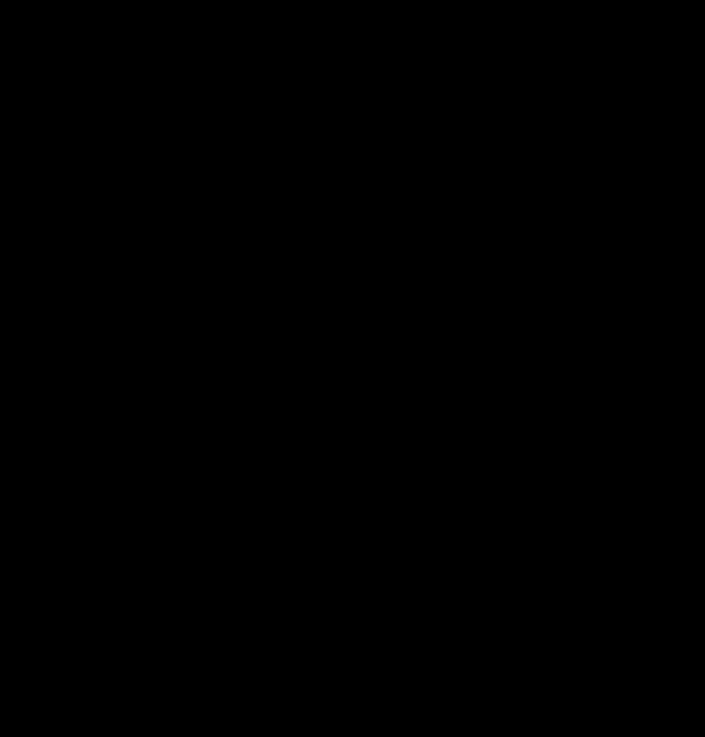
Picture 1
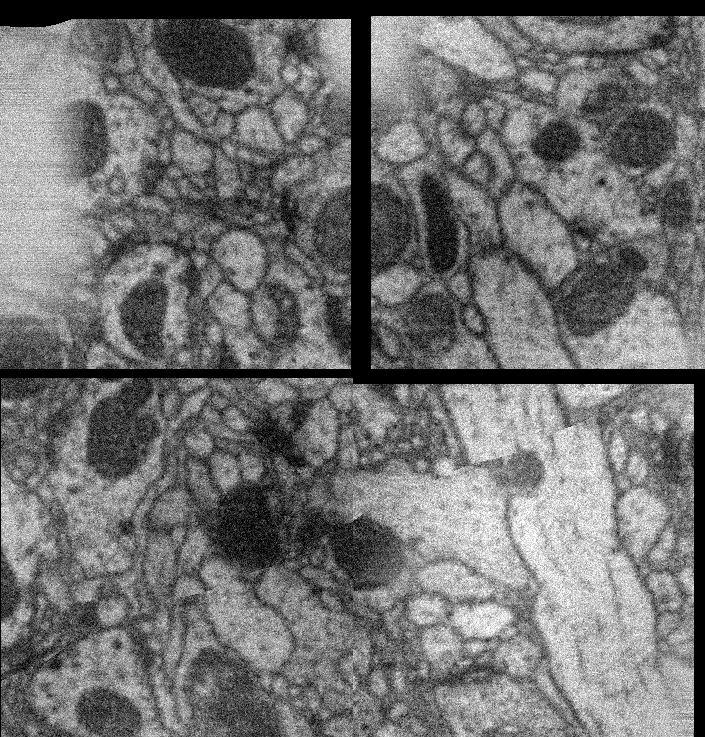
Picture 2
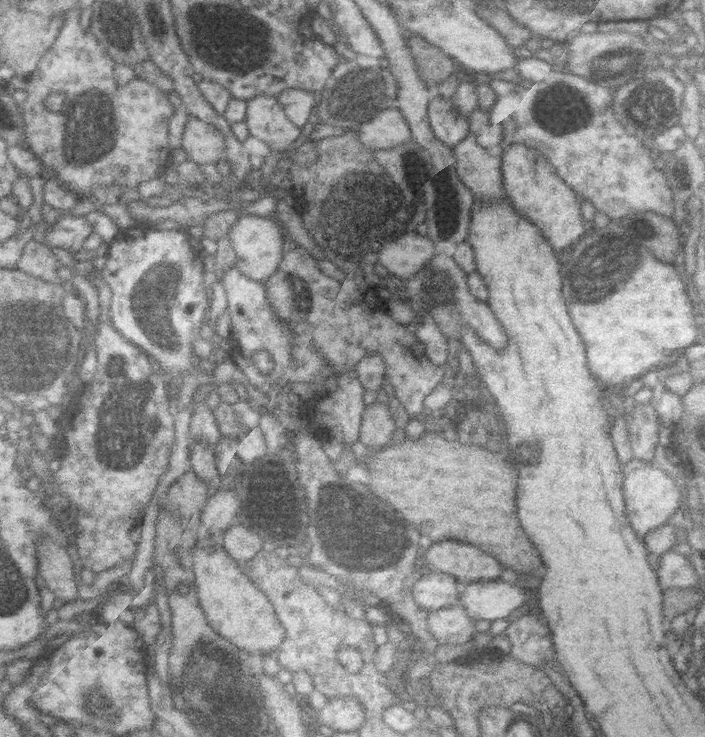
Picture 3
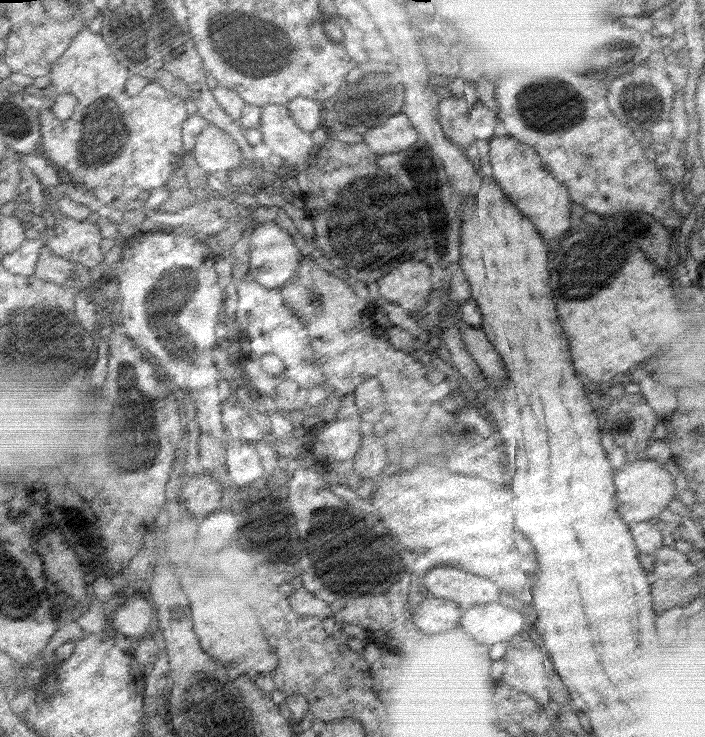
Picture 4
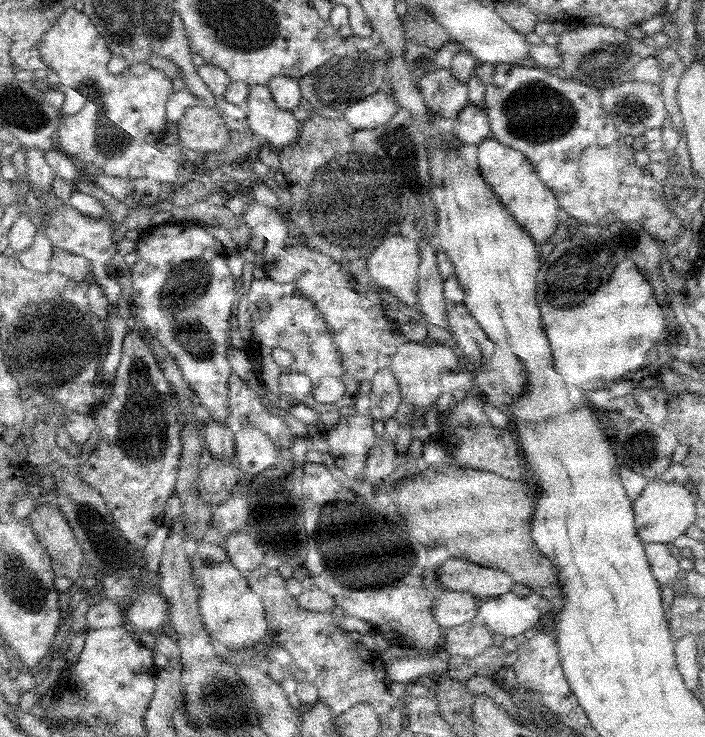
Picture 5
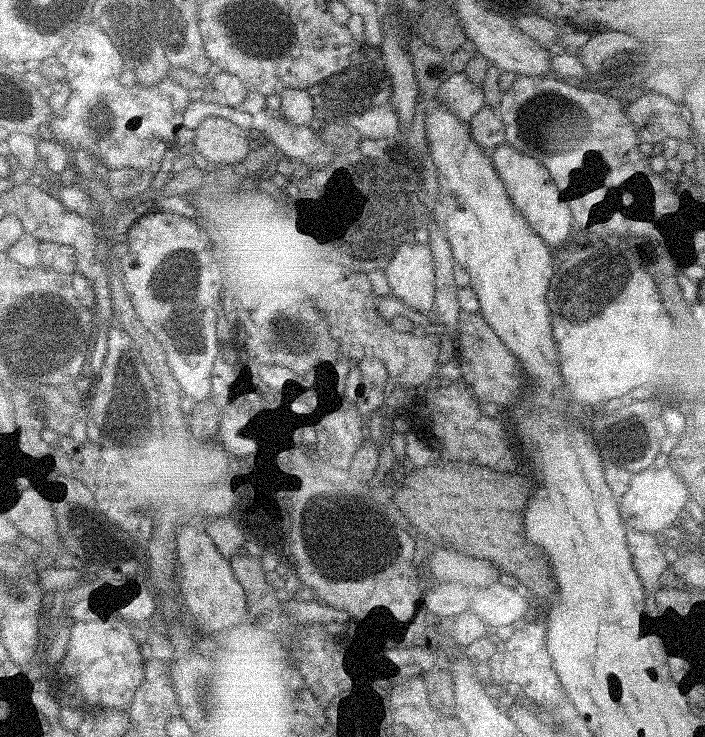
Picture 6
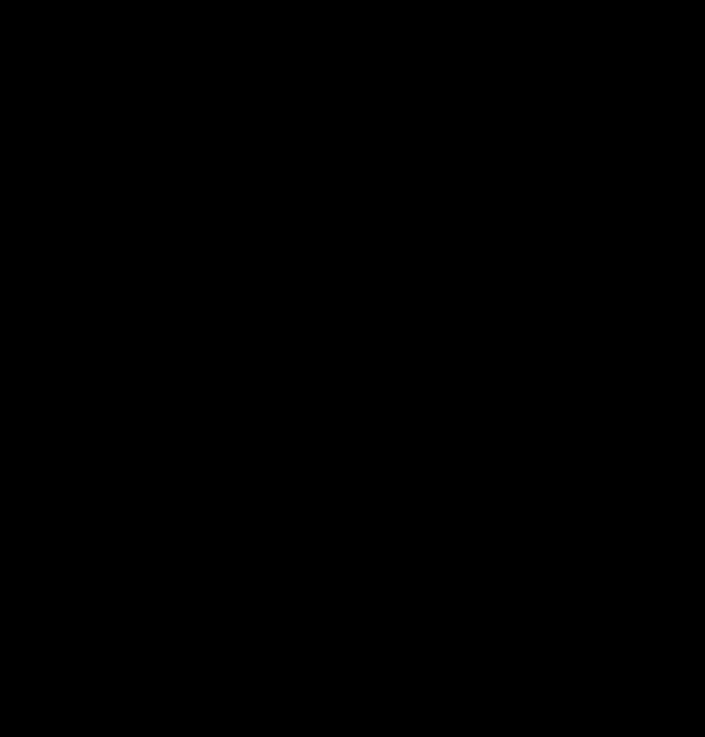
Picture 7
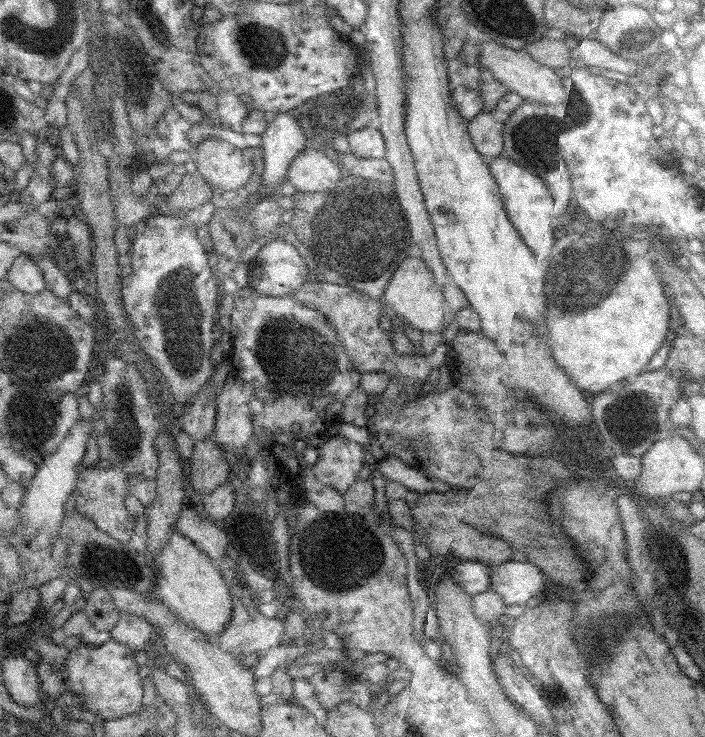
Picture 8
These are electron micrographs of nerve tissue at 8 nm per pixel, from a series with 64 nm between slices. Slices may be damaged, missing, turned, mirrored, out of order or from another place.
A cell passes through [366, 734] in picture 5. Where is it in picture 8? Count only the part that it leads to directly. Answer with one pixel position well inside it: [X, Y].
[348, 725]

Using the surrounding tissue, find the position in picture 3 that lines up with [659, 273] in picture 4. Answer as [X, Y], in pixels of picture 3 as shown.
[670, 278]

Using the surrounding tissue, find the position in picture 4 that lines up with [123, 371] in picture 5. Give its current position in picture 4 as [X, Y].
[112, 377]

